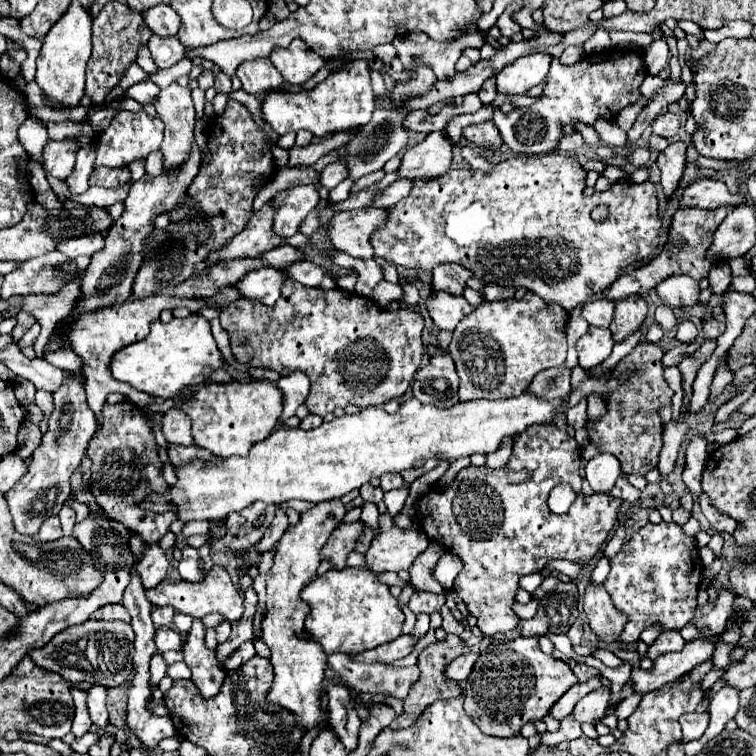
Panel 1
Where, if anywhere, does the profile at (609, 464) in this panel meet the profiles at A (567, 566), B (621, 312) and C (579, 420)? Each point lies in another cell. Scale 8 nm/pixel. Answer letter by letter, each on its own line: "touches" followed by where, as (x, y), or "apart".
A: apart
B: apart
C: apart

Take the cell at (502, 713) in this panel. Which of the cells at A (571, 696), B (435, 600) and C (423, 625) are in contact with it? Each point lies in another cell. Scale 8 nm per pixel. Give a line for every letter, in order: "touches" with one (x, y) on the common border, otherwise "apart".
A: touches (561, 696)
B: apart
C: apart

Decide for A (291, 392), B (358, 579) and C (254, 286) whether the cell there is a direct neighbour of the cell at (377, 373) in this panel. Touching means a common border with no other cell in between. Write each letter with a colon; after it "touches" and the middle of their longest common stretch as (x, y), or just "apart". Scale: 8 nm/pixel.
A: touches (307, 377)
B: apart
C: touches (266, 303)

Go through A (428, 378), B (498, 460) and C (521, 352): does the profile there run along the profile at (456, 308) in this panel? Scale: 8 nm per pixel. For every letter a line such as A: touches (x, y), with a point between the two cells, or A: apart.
A: apart
B: apart
C: touches (463, 318)

